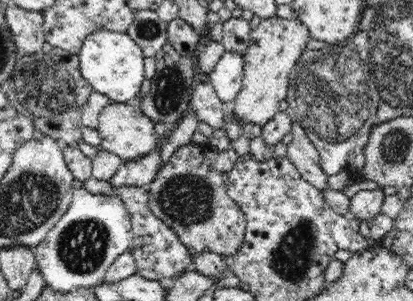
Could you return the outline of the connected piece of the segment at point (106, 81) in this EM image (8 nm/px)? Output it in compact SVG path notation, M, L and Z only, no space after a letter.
M101 30L90 33L83 41L78 54L82 77L95 92L102 93L114 103L124 104L132 101L141 88L147 85L143 51L126 32Z

